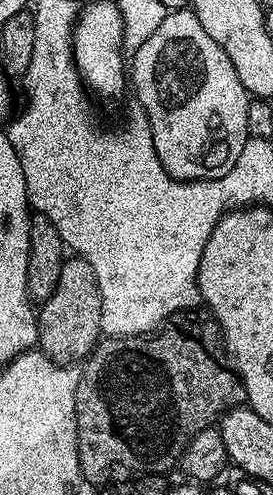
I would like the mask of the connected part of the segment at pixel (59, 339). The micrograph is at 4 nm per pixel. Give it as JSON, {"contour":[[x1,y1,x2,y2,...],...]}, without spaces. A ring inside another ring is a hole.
{"contour":[[75,255,65,260,62,275,58,275,58,287,54,287,54,295,39,306,38,320,39,348,60,365,71,366,83,362,96,348,102,337,102,295,98,291,94,267,90,267,88,260]]}

